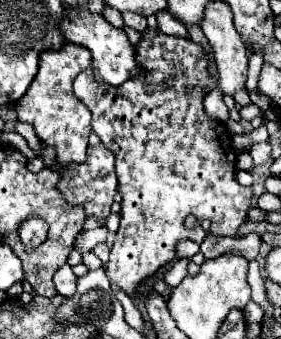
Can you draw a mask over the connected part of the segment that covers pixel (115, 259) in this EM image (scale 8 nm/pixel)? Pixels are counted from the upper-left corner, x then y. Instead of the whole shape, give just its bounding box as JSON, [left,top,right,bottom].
[74,28,252,296]

